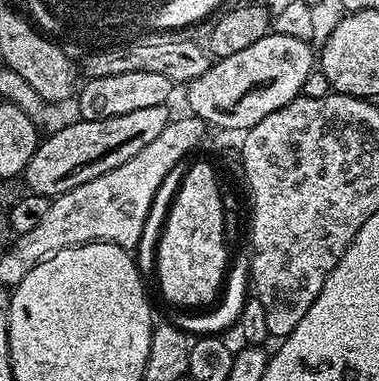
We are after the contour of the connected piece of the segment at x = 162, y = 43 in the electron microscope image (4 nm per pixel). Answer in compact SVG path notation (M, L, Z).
M150 31L140 36L142 38L139 41L130 41L127 45L114 45L111 49L102 49L99 53L90 53L87 55L84 65L85 76L91 78L103 77L104 75L124 75L128 71L152 71L155 75L164 75L164 79L175 83L195 81L200 75L204 75L204 71L210 69L212 57L203 46L202 50L192 38L184 36L188 35L183 35L178 31Z

